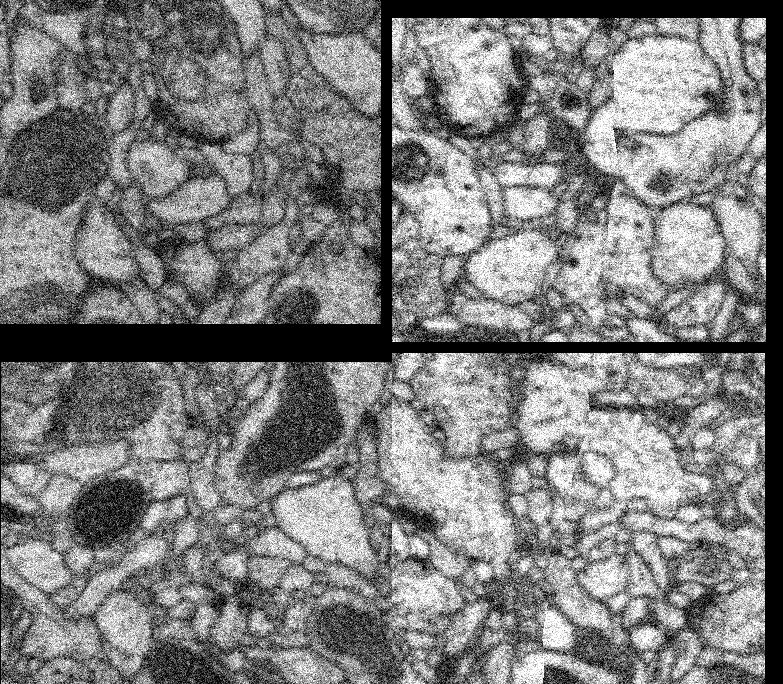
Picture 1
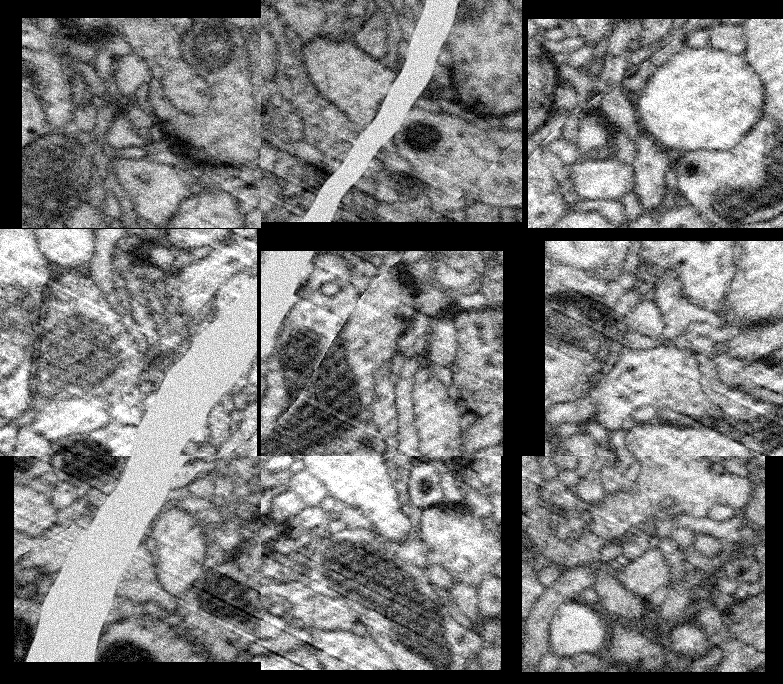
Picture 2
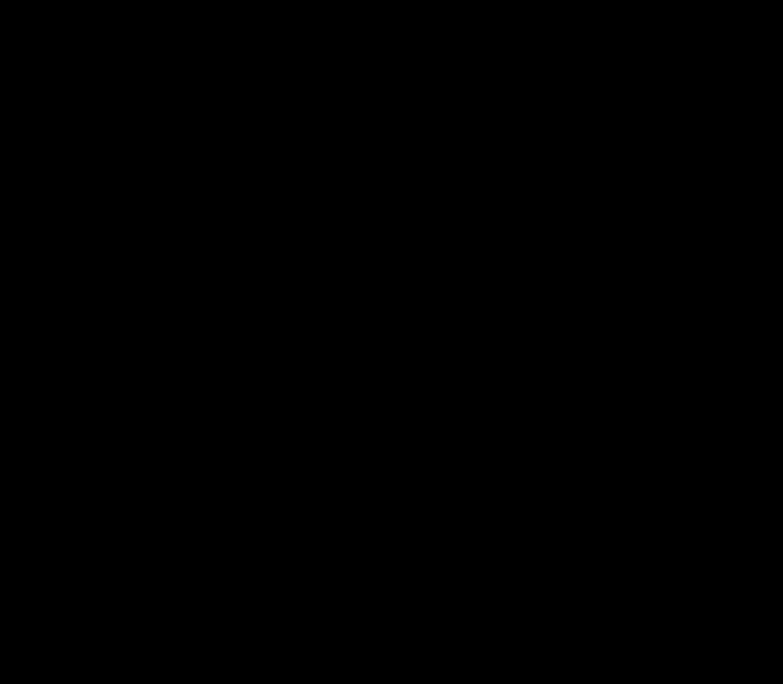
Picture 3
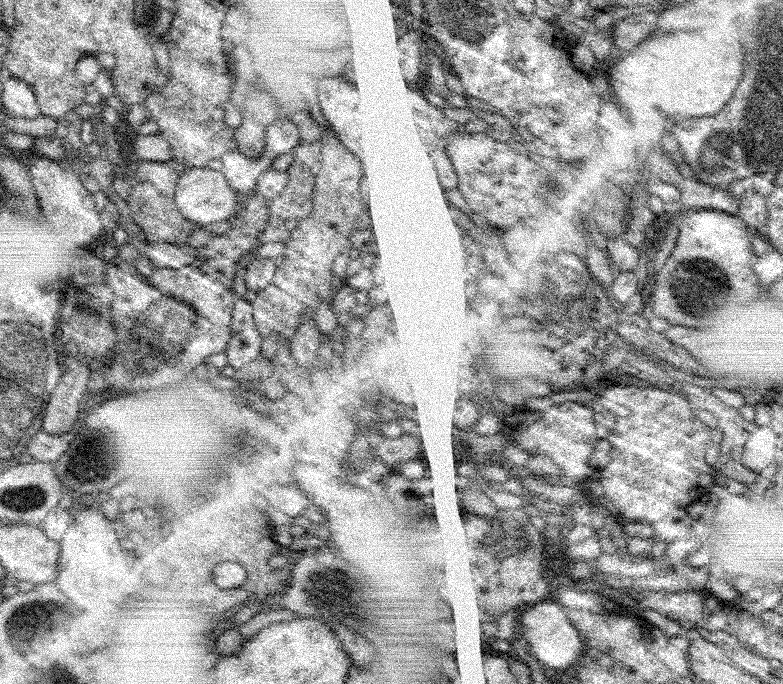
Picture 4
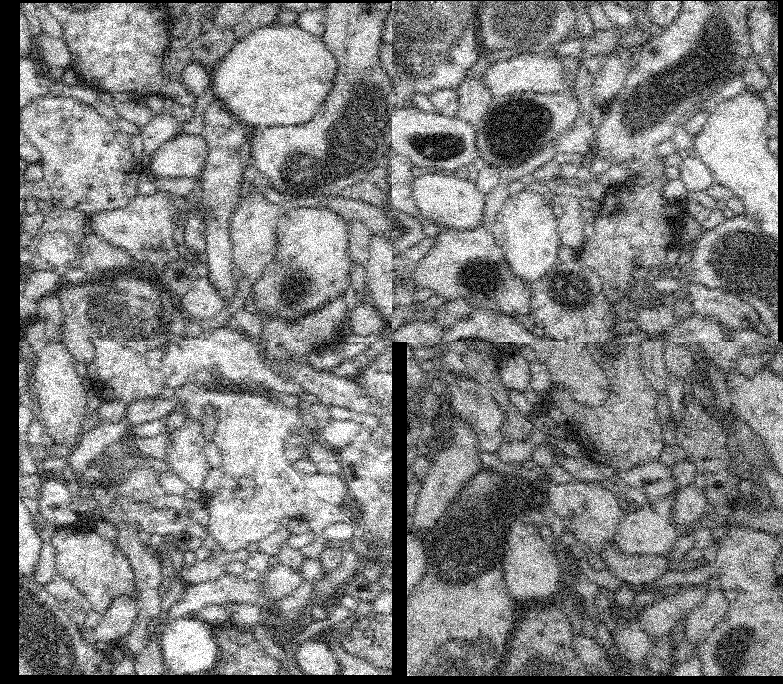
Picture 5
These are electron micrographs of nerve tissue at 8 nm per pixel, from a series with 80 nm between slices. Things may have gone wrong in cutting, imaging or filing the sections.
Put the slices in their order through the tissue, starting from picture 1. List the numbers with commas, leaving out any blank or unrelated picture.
1, 2, 5, 4

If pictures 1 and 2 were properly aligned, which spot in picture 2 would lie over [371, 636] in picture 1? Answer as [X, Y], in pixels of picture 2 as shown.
[382, 573]

